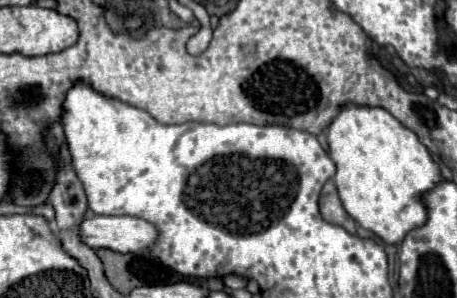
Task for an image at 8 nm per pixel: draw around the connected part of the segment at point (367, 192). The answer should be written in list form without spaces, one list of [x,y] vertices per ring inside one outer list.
[[[345,103],[327,127],[329,157],[337,165],[333,177],[345,211],[385,243],[399,245],[407,231],[425,223],[427,213],[419,195],[441,181],[437,163],[417,135],[389,111]]]

